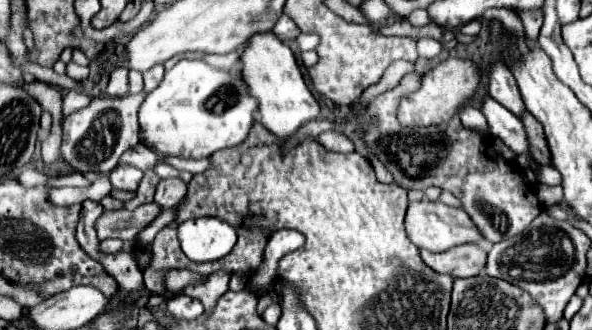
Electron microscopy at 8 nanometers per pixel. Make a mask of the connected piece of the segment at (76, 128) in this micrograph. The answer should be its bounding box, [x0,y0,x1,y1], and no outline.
[61,64,164,174]

